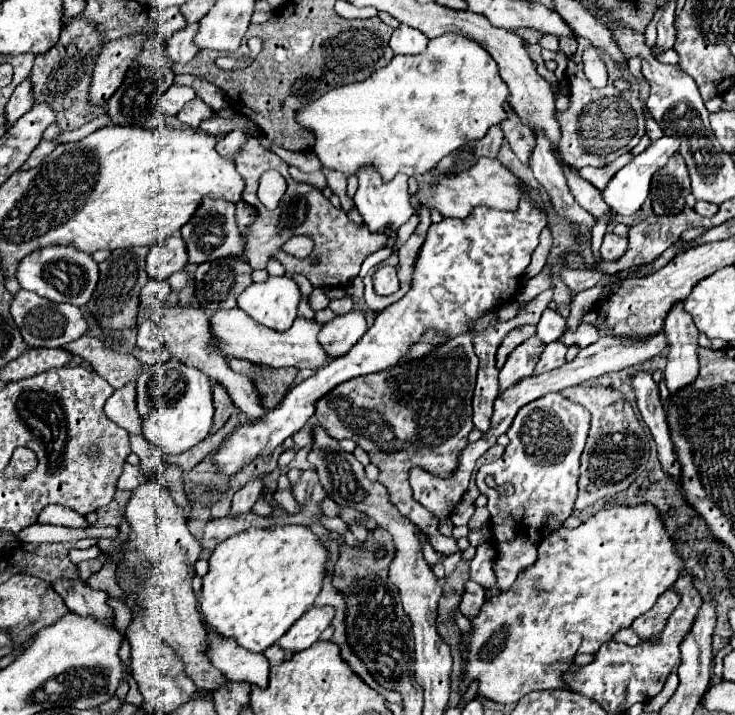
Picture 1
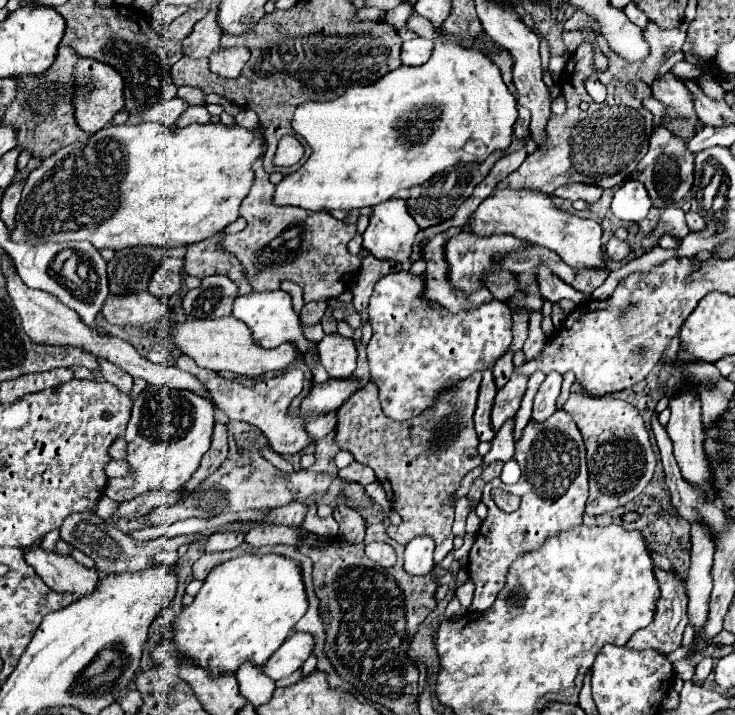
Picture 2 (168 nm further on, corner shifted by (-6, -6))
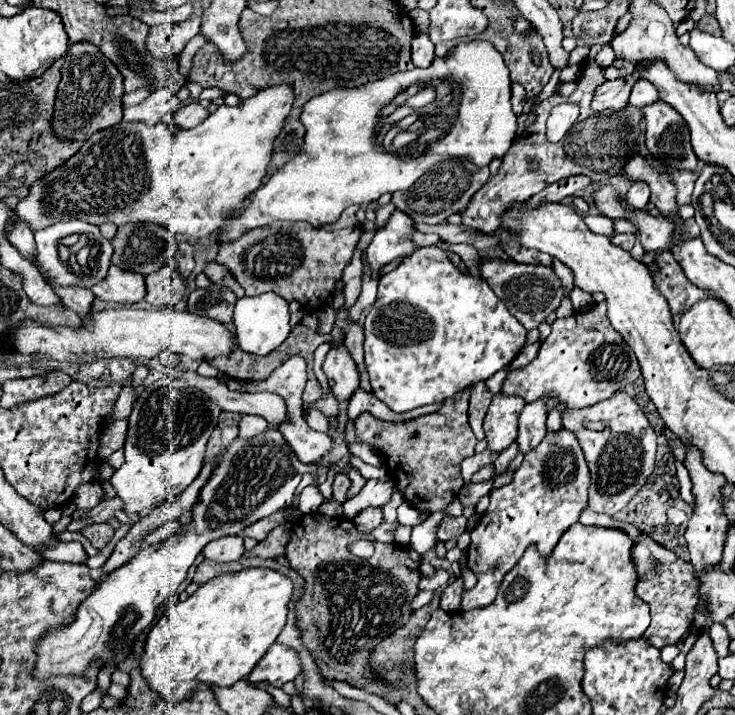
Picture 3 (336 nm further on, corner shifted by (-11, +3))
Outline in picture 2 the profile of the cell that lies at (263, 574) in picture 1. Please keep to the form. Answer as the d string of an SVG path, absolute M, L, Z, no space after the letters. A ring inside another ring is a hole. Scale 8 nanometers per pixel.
M243 554L213 568L193 604L183 608L171 629L163 633L151 658L159 666L173 666L173 654L181 652L213 674L235 672L247 660L253 664L267 662L265 674L279 680L295 672L313 652L313 634L293 632L307 608L299 562L281 554Z

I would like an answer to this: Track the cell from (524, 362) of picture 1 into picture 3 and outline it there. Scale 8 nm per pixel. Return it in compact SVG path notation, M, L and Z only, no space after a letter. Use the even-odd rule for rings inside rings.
M494 395L490 409L484 417L484 433L488 441L488 449L494 453L502 453L516 439L516 419L526 403L522 399L504 399L502 395Z

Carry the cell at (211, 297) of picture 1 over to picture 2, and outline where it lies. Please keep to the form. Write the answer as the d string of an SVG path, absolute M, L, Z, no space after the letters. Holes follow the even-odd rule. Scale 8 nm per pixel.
M207 276L201 280L199 288L187 292L187 296L183 298L183 310L193 318L231 316L237 294L239 288L231 278Z

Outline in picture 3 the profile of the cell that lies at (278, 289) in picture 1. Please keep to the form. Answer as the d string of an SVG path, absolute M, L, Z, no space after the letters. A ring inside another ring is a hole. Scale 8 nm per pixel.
M264 293L264 295L258 295L258 297L238 299L236 305L234 305L234 325L236 325L238 347L246 353L254 353L254 355L260 355L260 357L272 353L288 337L288 331L290 331L288 321L290 321L288 303L280 295Z

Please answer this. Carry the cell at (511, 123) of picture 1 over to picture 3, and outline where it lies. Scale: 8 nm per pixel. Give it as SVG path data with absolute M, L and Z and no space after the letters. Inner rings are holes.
M512 83L512 107L516 115L522 115L522 107L526 103L526 95L524 95L524 87L520 87L520 83Z

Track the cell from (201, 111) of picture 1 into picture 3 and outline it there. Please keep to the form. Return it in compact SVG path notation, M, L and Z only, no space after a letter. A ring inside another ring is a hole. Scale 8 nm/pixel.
M190 103L174 113L176 127L182 127L182 129L192 129L198 123L202 123L206 117L208 117L208 111L200 103Z

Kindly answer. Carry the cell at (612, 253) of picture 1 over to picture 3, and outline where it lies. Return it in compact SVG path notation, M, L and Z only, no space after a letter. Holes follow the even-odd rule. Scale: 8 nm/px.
M622 233L622 235L612 237L612 243L618 245L618 247L622 247L624 251L630 251L632 245L634 245L634 241L636 241L636 235L634 233Z

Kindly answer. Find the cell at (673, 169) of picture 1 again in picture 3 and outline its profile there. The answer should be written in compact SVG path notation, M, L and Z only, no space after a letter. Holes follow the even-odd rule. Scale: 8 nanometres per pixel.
M654 101L642 109L646 117L646 147L652 155L658 155L660 161L668 167L678 169L696 169L698 159L690 145L688 127L680 113L676 113L668 103Z

